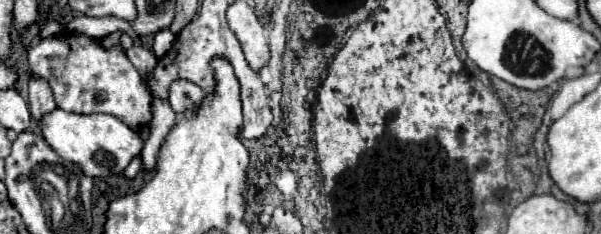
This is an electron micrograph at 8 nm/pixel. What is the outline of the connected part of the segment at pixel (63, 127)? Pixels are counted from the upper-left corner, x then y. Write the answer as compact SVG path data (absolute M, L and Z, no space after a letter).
M53 109L49 115L39 119L39 129L43 139L67 161L79 163L79 167L89 177L107 177L125 171L129 161L141 153L143 141L137 131L129 129L125 123L115 119L113 115L93 113L93 115L79 115L69 113L63 109Z

